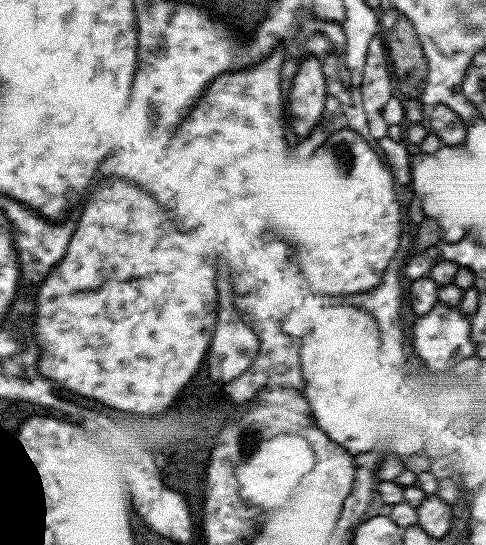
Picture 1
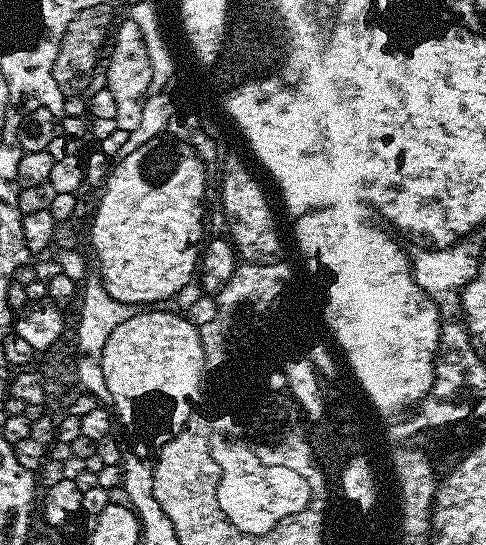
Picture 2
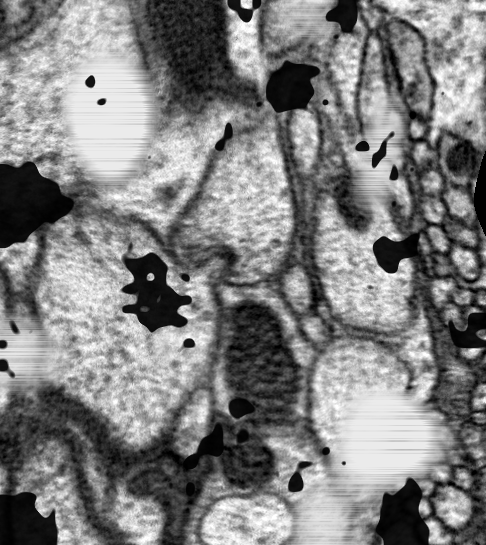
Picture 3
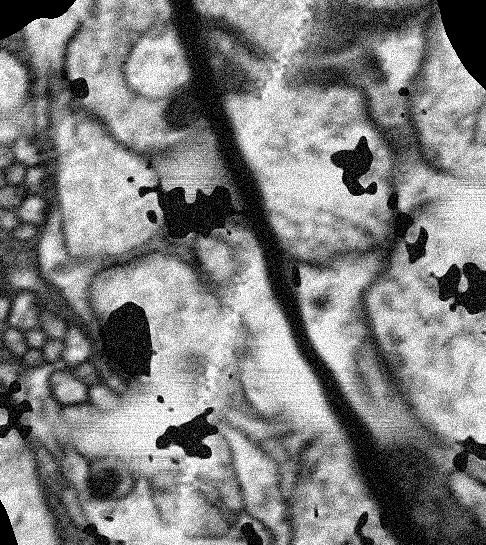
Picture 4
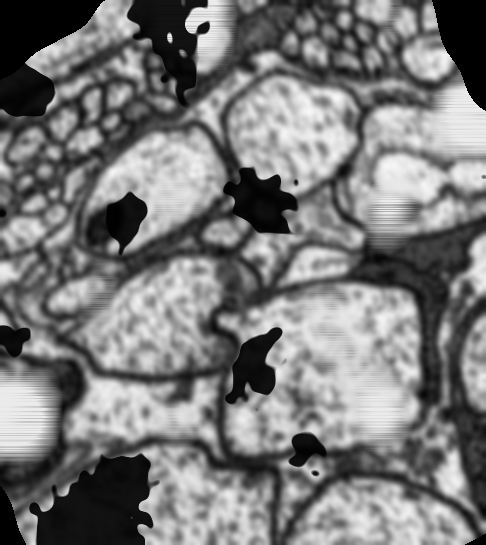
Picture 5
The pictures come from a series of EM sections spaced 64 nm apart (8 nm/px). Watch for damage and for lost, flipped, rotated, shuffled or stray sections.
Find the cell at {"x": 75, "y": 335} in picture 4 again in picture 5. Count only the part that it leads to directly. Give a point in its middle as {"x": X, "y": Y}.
{"x": 162, "y": 102}

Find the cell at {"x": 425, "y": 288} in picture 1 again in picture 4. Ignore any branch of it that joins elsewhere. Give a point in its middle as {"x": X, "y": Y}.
{"x": 50, "y": 325}

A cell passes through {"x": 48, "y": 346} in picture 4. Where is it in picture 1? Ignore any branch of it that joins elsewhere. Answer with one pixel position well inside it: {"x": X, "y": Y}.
{"x": 444, "y": 274}

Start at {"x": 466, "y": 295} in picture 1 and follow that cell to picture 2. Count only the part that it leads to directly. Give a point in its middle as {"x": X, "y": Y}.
{"x": 16, "y": 299}

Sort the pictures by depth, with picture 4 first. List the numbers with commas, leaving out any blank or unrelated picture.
4, 3, 2, 5, 1

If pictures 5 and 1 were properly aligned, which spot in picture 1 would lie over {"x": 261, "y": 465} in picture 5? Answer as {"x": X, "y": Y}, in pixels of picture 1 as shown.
{"x": 75, "y": 218}

